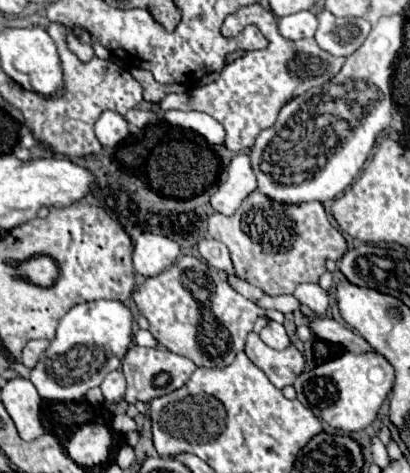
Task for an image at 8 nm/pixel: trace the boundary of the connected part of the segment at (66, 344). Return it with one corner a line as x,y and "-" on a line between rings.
95,300
95,302
85,302
85,304
73,306
59,320
55,338
49,342
47,352
39,358
37,366
29,374
29,380
35,384
39,396
45,398
45,400
61,400
61,402
65,402
65,400
83,400
89,388
99,386
103,382
105,374
109,374
111,370
121,366
121,358
125,356
125,350
127,350
127,346
133,338
131,322
133,322
131,310
123,302

